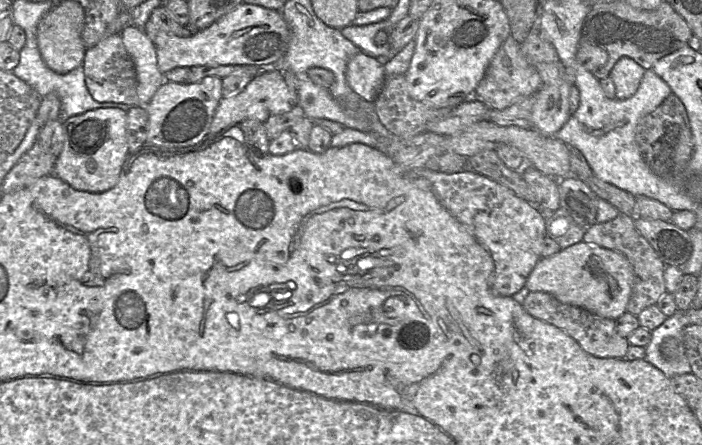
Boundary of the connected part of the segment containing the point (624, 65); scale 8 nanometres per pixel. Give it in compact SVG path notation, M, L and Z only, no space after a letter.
M621 58L612 68L609 77L615 84L615 98L624 100L637 91L645 69L630 58Z

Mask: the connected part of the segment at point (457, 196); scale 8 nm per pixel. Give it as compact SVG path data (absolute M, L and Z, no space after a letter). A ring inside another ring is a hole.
M421 169L418 173L426 178L432 187L433 193L436 196L439 203L449 212L451 213L459 222L461 222L470 233L473 235L475 240L487 251L488 256L490 257L490 261L492 262L492 277L491 277L491 291L494 295L499 297L511 297L516 292L524 287L524 284L527 280L528 275L540 260L539 255L539 247L542 243L544 237L546 236L546 229L545 229L545 216L540 209L535 206L531 206L525 200L519 198L515 195L513 191L508 189L507 187L498 184L497 182L490 180L482 175L479 175L475 172L457 172L457 173L442 173L431 171L428 169Z

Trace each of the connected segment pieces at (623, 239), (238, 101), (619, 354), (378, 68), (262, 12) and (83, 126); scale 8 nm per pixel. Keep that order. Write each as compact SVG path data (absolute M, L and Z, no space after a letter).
M619 213L613 220L605 223L595 223L586 229L582 241L618 251L624 254L632 264L634 281L627 304L627 312L638 316L648 306L655 305L659 298L667 292L663 277L666 264L663 263L653 247L636 229L634 217Z
M279 68L265 69L258 74L240 93L223 97L215 111L209 133L214 136L232 125L251 119L265 123L270 116L289 112L298 105L297 92L290 89Z
M541 291L529 292L522 309L531 317L553 325L573 338L588 354L599 358L623 358L629 347L625 337L618 334L615 320L600 317L579 307L563 304L551 294Z
M359 53L348 63L346 78L356 94L374 103L385 81L384 64L365 53Z
M241 3L209 27L183 38L160 32L154 39L158 69L166 74L176 67L209 64L278 67L287 53L290 30L281 11Z
M97 108L63 118L64 144L53 174L79 191L102 193L113 188L129 152L126 122L127 112L117 108Z

